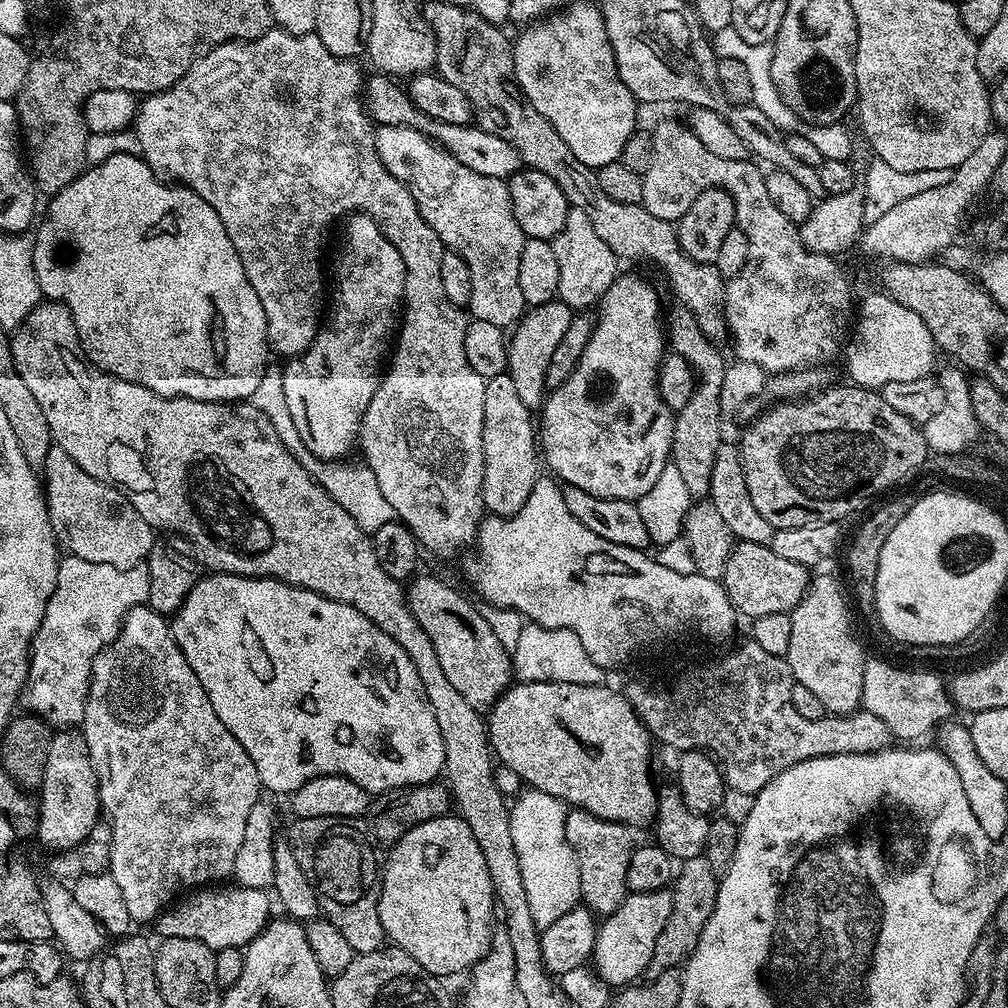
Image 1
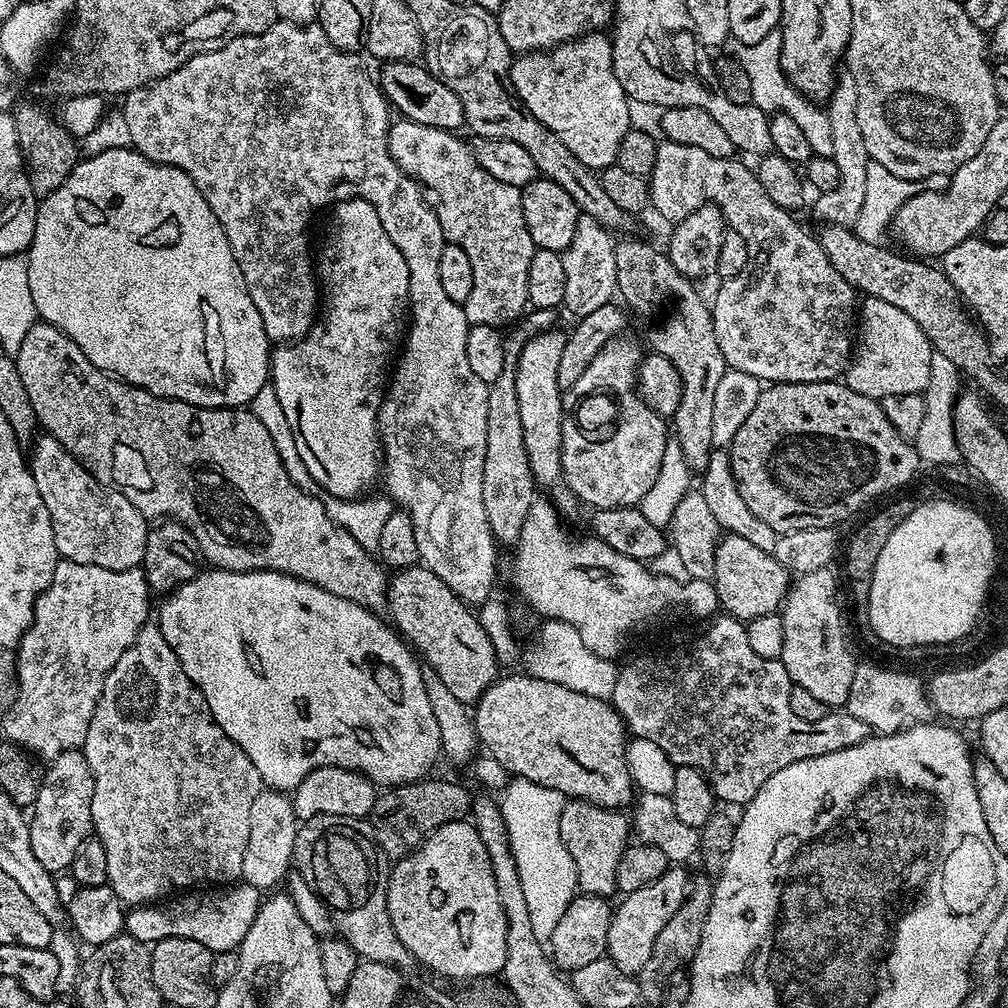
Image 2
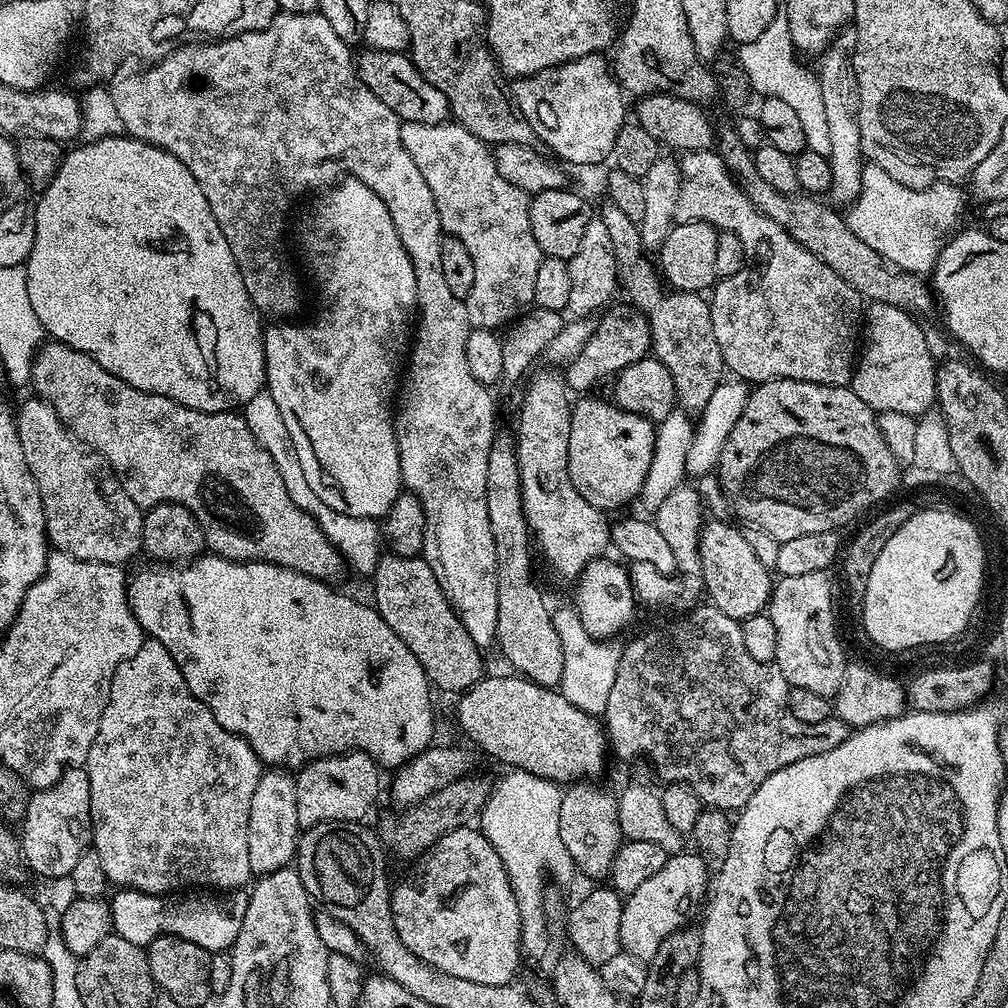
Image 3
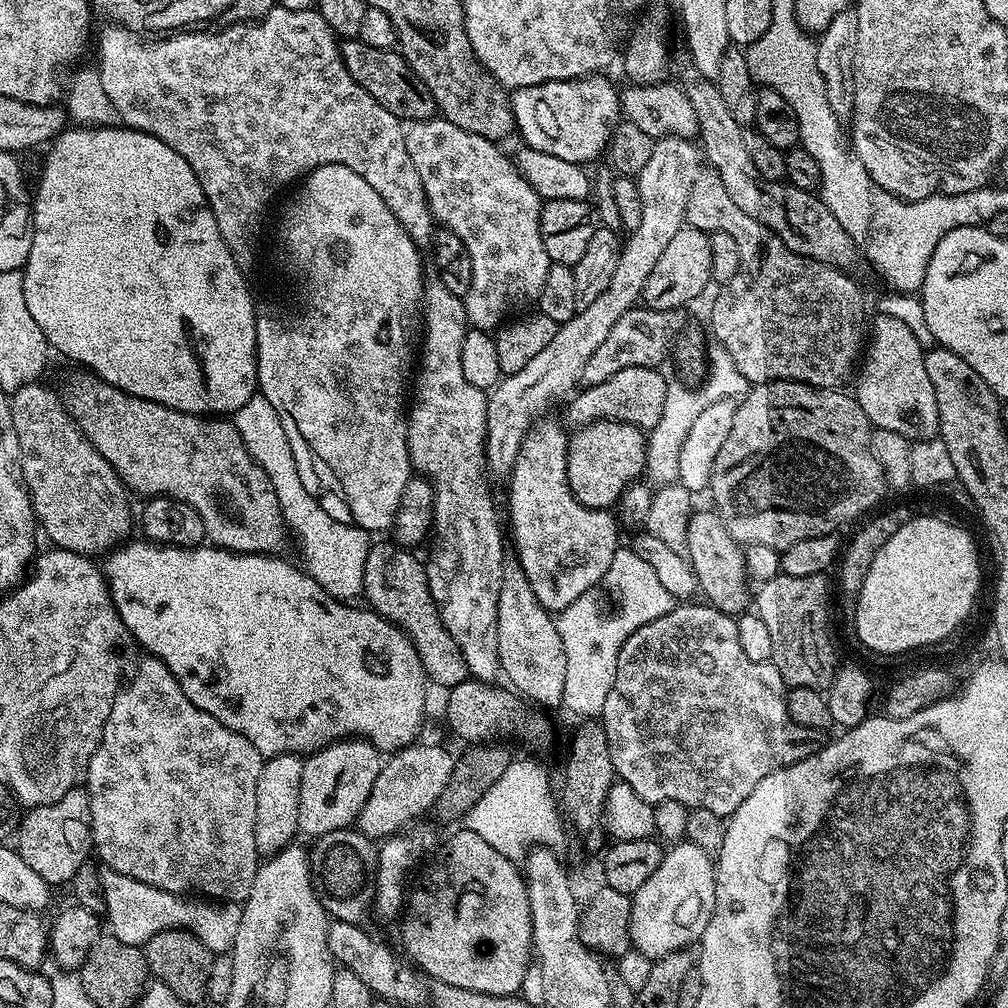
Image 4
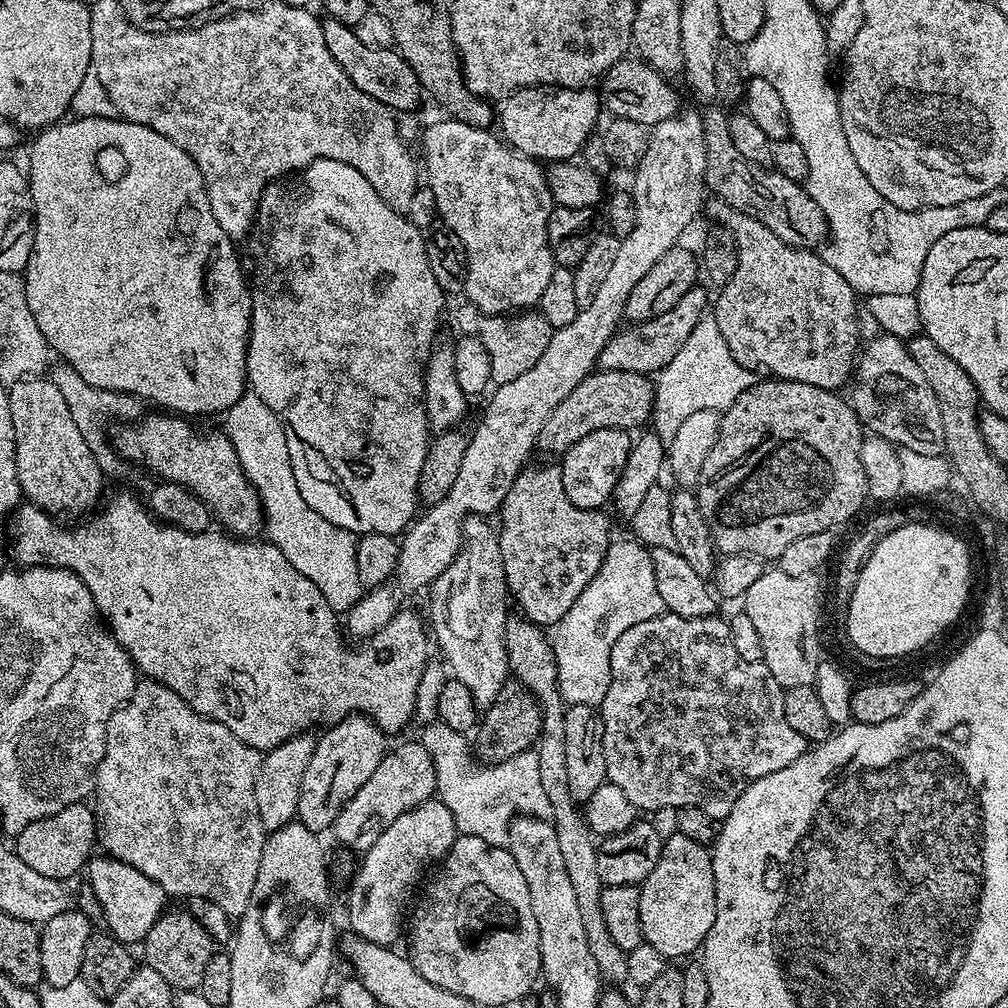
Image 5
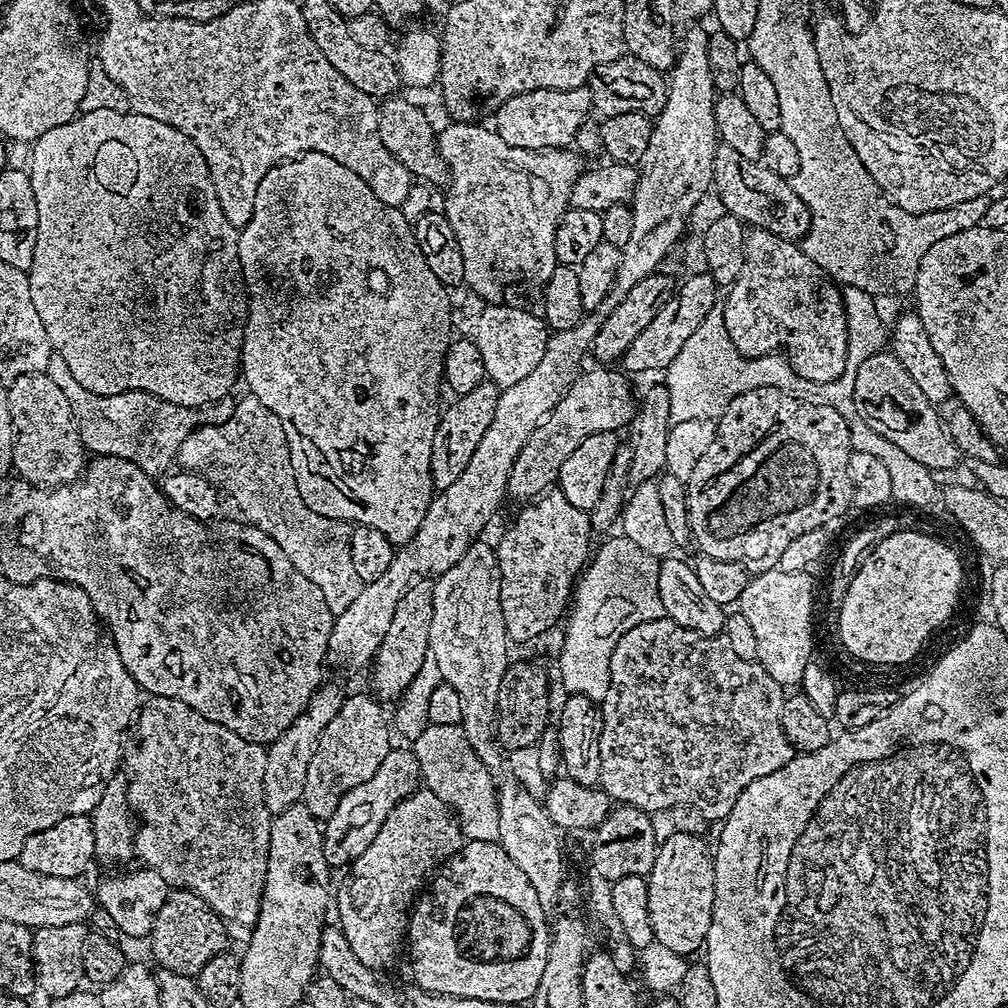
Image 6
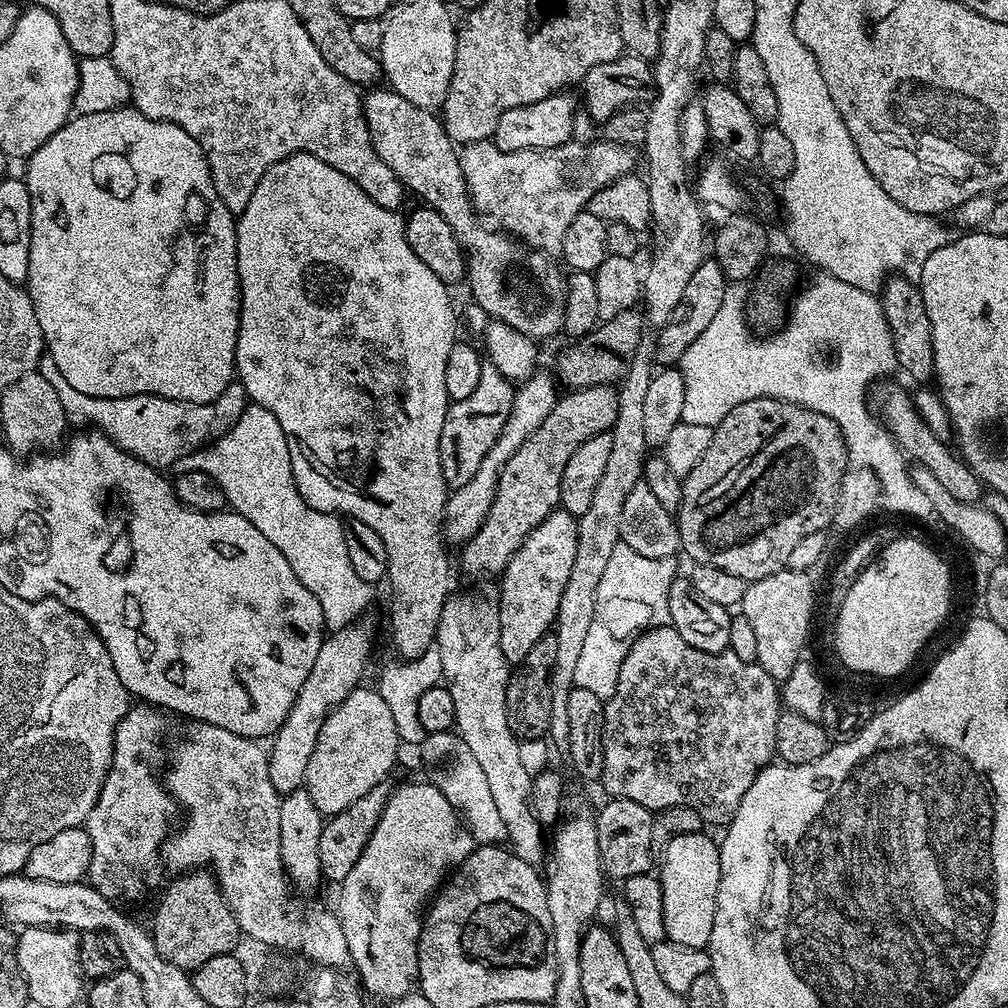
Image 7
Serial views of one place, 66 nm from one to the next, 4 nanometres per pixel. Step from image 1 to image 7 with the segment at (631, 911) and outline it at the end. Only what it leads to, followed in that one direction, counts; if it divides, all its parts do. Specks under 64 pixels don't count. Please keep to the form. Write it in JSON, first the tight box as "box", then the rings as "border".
{"box":[658,831,720,949],"border":[[[698,831],[694,834],[673,836],[662,853],[664,861],[661,864],[659,861],[658,864],[665,937],[671,943],[687,948],[707,949],[718,906],[720,850],[715,839],[712,841],[704,835],[703,831]]]}

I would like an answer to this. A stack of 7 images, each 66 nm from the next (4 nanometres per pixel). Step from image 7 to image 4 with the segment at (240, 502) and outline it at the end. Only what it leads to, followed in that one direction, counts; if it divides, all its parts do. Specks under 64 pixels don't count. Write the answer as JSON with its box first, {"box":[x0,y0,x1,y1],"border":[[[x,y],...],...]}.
{"box":[234,394,370,602],"border":[[[259,394],[252,396],[250,402],[246,402],[246,406],[242,406],[236,411],[234,423],[238,434],[242,434],[242,442],[246,442],[246,450],[254,458],[254,462],[258,466],[262,466],[262,470],[268,475],[274,486],[274,494],[278,494],[278,506],[284,515],[284,523],[291,539],[293,536],[296,539],[297,546],[300,547],[300,556],[304,559],[305,570],[308,571],[305,573],[311,580],[318,582],[318,586],[322,586],[322,590],[326,590],[326,594],[330,594],[333,601],[348,602],[344,600],[352,600],[355,596],[359,597],[364,591],[366,554],[370,547],[370,539],[368,540],[370,532],[364,528],[359,528],[357,525],[335,521],[310,496],[298,476],[298,470],[295,468],[294,454],[291,453],[290,448],[290,438],[286,438],[282,418],[278,418],[278,410],[274,410],[274,406],[270,406],[270,402],[266,402],[264,396]]]}

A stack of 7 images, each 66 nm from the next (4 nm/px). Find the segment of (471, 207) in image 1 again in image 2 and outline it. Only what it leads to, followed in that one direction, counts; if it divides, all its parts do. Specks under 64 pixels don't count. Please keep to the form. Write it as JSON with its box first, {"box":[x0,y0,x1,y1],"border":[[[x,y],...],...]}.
{"box":[388,118,537,329],"border":[[[403,118],[397,121],[397,124],[395,121],[388,125],[388,145],[394,162],[398,162],[400,169],[420,185],[428,204],[436,211],[445,241],[462,246],[470,258],[470,267],[474,270],[474,290],[470,290],[470,298],[466,298],[463,305],[469,325],[503,329],[504,324],[519,321],[529,307],[526,278],[530,274],[530,258],[537,249],[530,238],[530,230],[526,230],[526,218],[522,218],[520,189],[498,182],[494,174],[482,170],[471,147],[467,143],[464,145],[456,132],[422,126]]]}

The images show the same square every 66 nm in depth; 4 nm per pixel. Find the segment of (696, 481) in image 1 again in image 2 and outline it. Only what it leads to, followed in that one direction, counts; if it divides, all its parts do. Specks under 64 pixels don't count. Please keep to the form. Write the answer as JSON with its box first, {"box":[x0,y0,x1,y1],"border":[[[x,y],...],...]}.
{"box":[614,239,726,473],"border":[[[617,239],[614,266],[619,299],[631,315],[632,312],[636,315],[648,339],[647,347],[670,358],[682,378],[682,402],[678,402],[674,417],[674,439],[682,446],[682,454],[693,473],[703,473],[713,449],[714,393],[726,371],[722,350],[718,350],[718,338],[714,334],[709,301],[700,297],[689,277],[674,270],[667,251],[660,249],[659,252],[644,240]]]}

